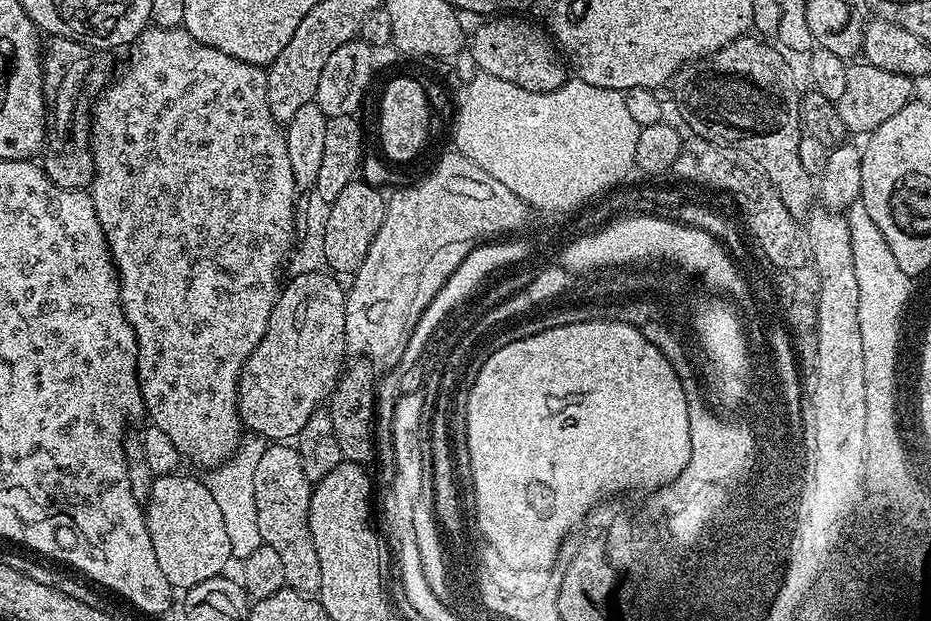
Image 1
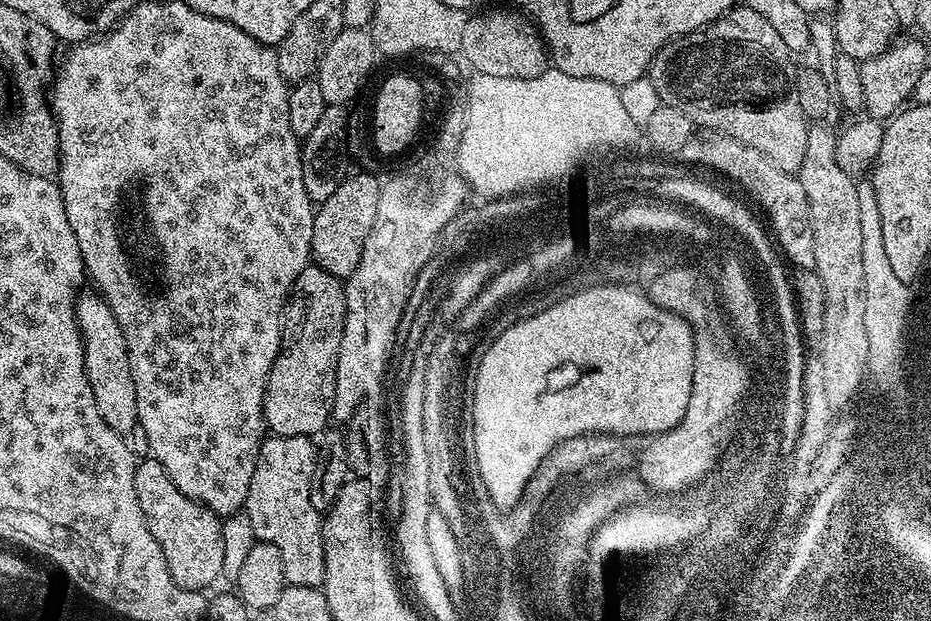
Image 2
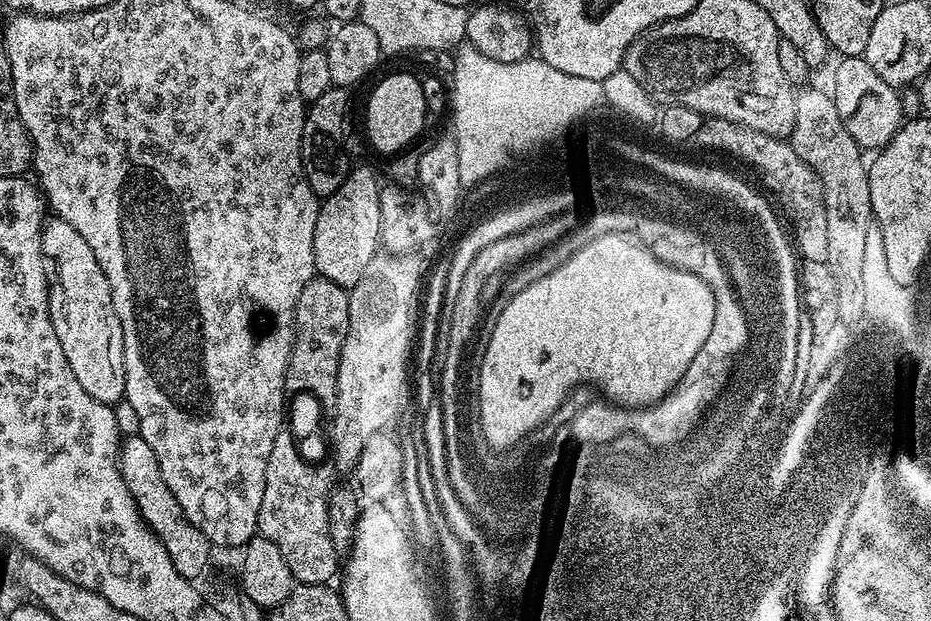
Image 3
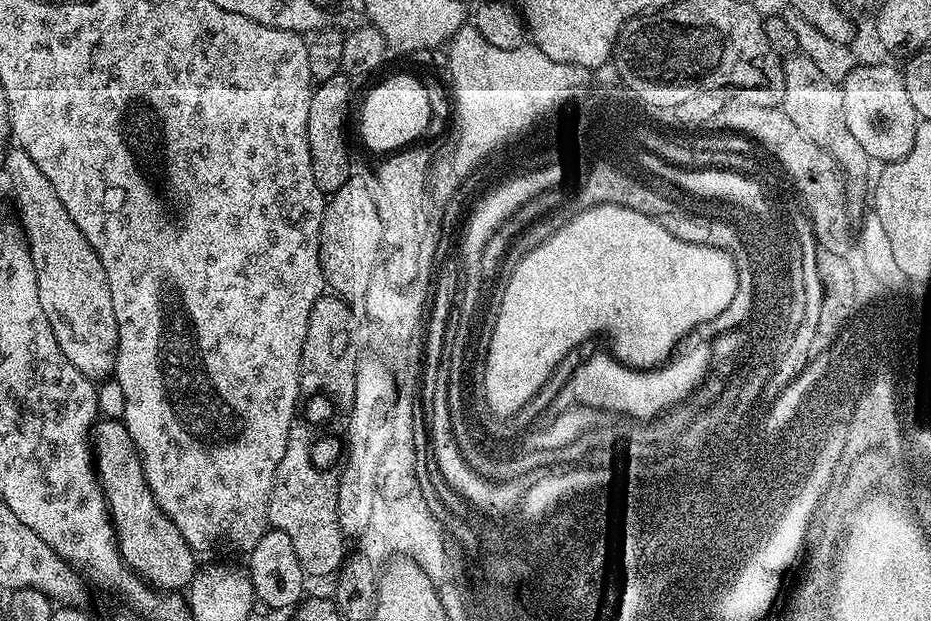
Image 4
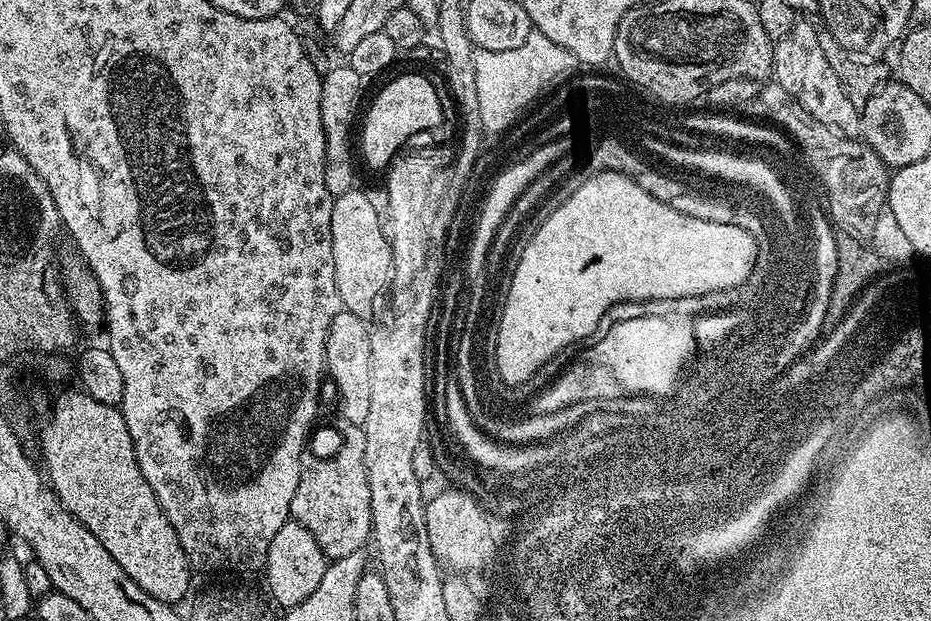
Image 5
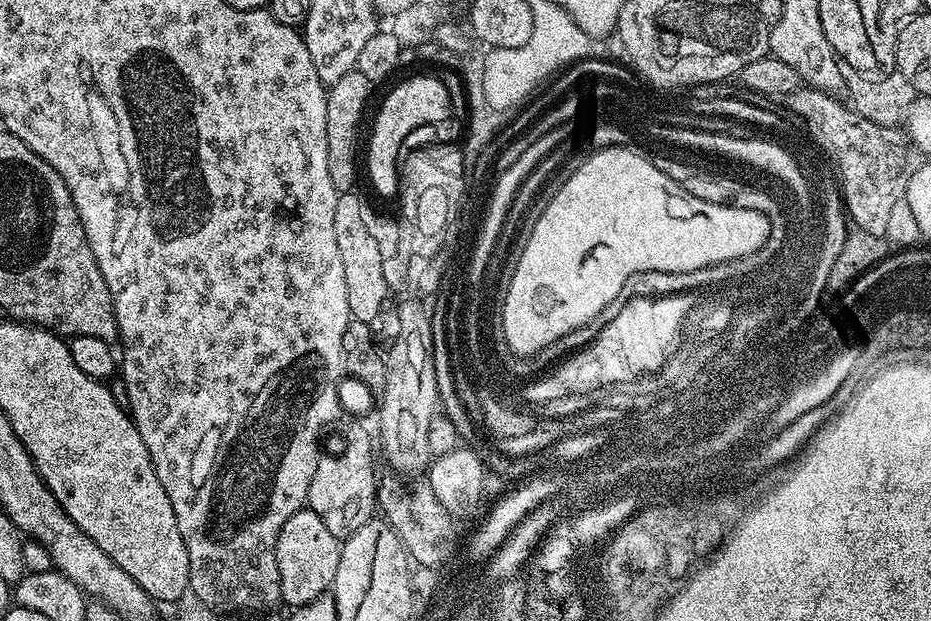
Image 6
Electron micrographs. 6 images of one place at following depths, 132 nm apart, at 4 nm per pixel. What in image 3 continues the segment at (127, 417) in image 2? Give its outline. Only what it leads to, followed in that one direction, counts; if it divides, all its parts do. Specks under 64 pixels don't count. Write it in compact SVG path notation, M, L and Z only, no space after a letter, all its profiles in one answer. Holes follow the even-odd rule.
M52 218L45 223L40 232L40 254L50 265L48 309L50 322L54 322L54 334L58 334L58 343L62 345L62 354L66 354L66 362L70 362L70 370L74 370L74 378L78 378L82 390L86 390L90 398L114 406L119 400L124 399L126 362L122 322L118 322L118 314L114 310L110 282L106 282L106 274L102 274L102 266L98 266L94 250L90 250L86 238L82 238L82 234L78 234L78 230L70 226L70 222Z

